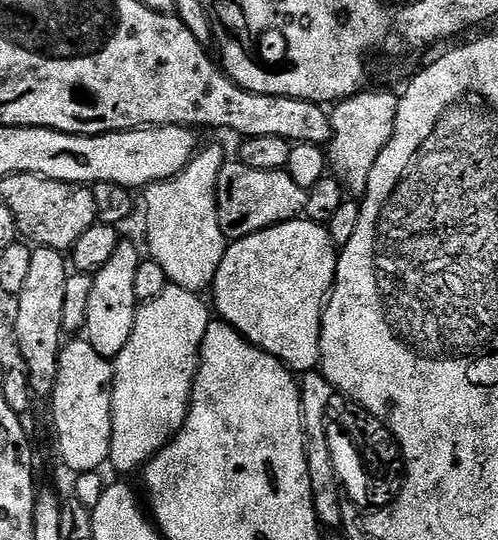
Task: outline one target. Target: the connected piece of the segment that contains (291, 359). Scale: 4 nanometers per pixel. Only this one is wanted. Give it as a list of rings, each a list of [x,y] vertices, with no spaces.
[[[299,218],[297,220],[285,220],[282,224],[274,224],[270,228],[265,228],[264,230],[260,230],[256,234],[248,234],[244,238],[240,238],[239,240],[235,240],[233,242],[227,243],[226,245],[226,253],[224,254],[224,258],[220,262],[220,270],[216,270],[216,278],[214,279],[213,285],[212,285],[212,293],[214,292],[214,304],[212,300],[212,308],[215,313],[221,319],[225,320],[227,324],[232,325],[232,327],[238,331],[240,335],[243,336],[245,340],[248,342],[252,342],[255,344],[256,347],[258,347],[260,350],[264,350],[268,354],[272,354],[275,356],[279,362],[282,364],[285,364],[287,368],[290,369],[291,372],[295,374],[301,374],[304,372],[313,372],[315,369],[319,367],[320,361],[322,359],[322,310],[323,307],[330,295],[331,288],[334,287],[334,275],[336,274],[336,270],[338,269],[338,252],[336,251],[336,245],[332,242],[332,238],[330,237],[329,231],[323,225],[320,224],[314,224],[312,221],[305,219],[305,218]]]

